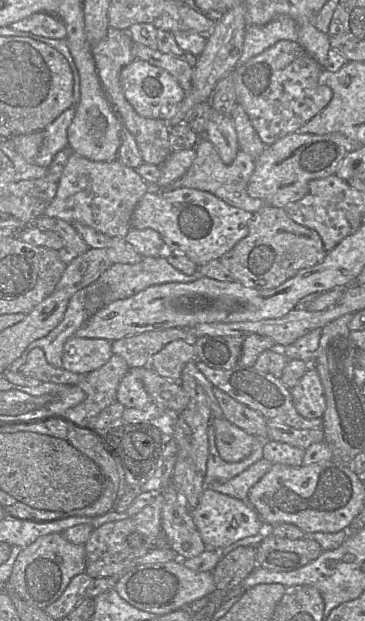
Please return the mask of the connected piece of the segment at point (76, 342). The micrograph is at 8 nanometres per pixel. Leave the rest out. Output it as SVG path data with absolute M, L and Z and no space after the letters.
M72 336L64 345L62 368L87 375L106 364L112 355L112 342L106 339Z

